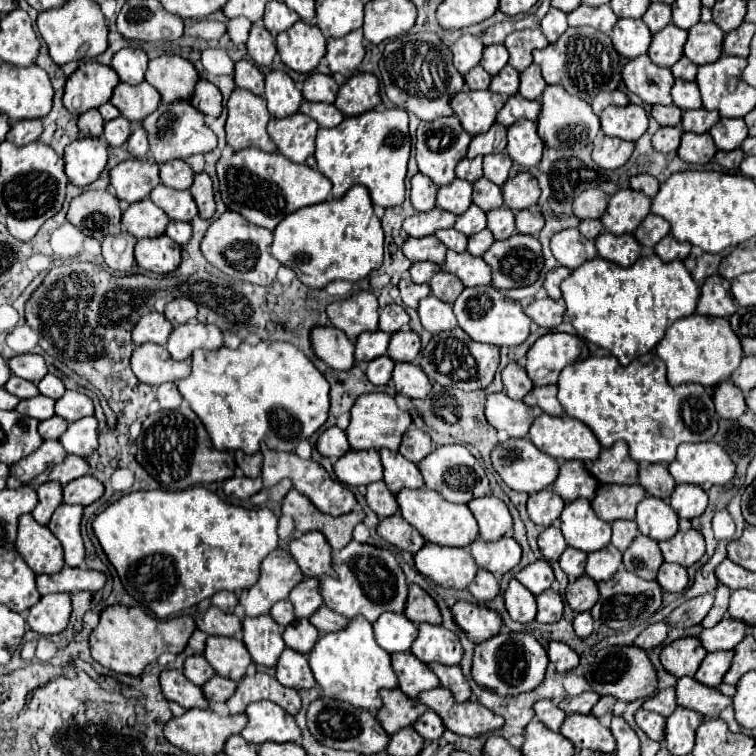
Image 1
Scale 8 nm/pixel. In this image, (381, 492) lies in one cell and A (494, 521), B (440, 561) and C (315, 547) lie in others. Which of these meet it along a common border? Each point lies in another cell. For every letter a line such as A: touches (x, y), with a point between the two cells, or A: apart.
A: apart
B: apart
C: apart

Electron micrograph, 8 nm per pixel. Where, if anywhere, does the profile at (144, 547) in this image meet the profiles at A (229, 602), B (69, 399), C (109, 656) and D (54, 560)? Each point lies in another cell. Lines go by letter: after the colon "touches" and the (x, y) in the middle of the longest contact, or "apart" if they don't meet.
A: touches (224, 590)
B: apart
C: touches (155, 615)
D: apart

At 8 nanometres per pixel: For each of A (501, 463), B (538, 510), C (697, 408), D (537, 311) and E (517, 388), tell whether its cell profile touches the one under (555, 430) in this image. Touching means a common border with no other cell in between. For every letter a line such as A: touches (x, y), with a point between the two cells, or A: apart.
A: touches (542, 451)
B: apart
C: touches (586, 426)
D: apart
E: apart

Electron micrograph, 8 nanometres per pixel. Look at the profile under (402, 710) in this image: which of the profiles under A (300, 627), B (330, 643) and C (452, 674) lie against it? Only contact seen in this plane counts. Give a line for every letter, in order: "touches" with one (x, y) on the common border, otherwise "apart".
A: apart
B: touches (381, 698)
C: apart

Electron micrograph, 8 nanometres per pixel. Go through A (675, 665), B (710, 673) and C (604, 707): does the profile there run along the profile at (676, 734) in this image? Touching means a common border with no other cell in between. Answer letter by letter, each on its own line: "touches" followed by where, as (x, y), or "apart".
A: apart
B: apart
C: apart

